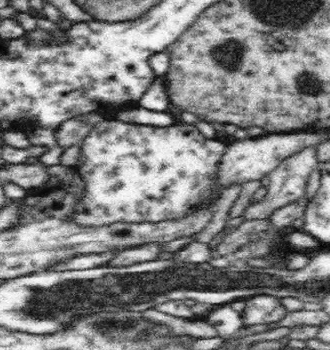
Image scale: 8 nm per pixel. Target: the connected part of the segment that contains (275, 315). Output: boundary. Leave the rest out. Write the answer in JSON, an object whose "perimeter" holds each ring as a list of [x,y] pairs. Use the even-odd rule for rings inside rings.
{"perimeter":[[[255,296],[245,300],[246,308],[243,312],[243,324],[263,324],[265,327],[269,323],[277,323],[283,320],[290,310],[281,299],[273,296]]]}

